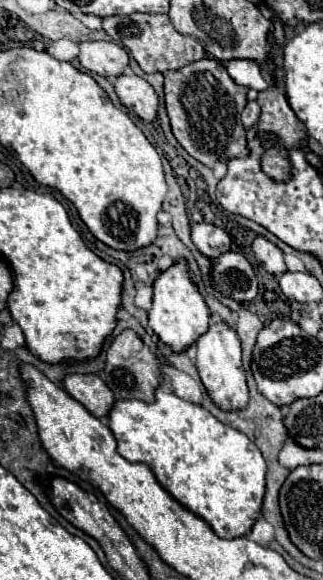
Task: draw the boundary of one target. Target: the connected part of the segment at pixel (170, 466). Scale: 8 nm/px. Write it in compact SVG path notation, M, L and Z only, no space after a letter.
M157 389L151 405L137 399L115 401L109 427L117 439L117 451L127 461L147 463L159 485L183 507L205 519L219 537L243 537L261 517L265 495L265 459L261 451L245 433L217 421L201 405Z

